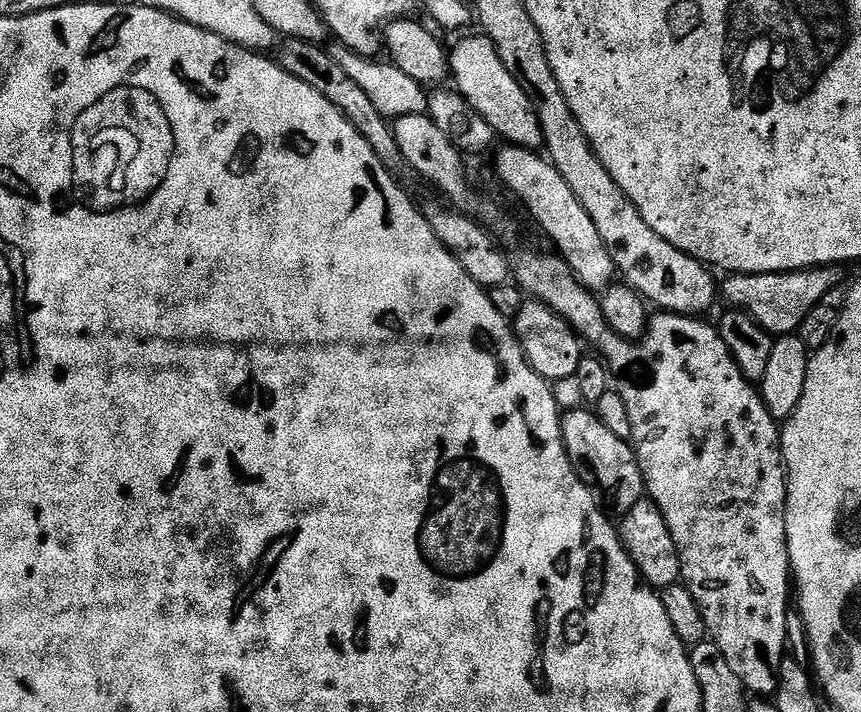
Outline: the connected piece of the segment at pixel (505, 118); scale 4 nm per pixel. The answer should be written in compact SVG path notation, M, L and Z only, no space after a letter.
M475 34L476 36L468 36L465 35L463 38L465 40L460 40L457 42L456 45L453 46L453 48L450 48L450 80L451 83L456 83L454 85L455 91L459 93L459 95L463 96L464 101L466 101L467 104L470 105L470 107L473 108L474 111L476 111L478 114L482 114L482 118L486 118L486 122L490 122L490 126L494 131L496 131L497 137L505 145L508 146L515 146L518 148L529 148L531 150L540 150L544 148L544 135L542 134L542 130L540 129L540 123L538 122L538 118L536 117L536 112L532 108L532 103L530 102L530 98L527 96L527 94L522 90L522 86L518 86L518 82L514 77L511 76L510 73L506 70L506 66L502 61L498 58L498 54L495 52L495 50L492 48L492 45L488 43L487 39L483 35Z

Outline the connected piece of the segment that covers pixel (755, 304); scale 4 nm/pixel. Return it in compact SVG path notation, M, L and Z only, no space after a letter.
M821 266L802 272L771 272L757 276L732 274L727 277L730 286L722 286L722 292L730 292L727 303L738 302L738 310L746 304L746 314L753 324L779 338L795 333L808 311L828 292L841 287L840 272L836 266Z

